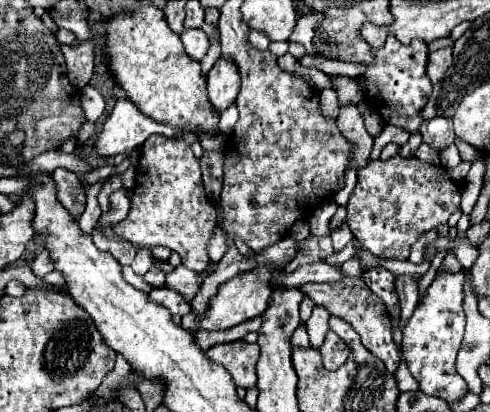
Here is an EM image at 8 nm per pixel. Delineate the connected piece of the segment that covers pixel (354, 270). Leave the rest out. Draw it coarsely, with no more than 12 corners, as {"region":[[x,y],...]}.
{"region":[[354,255],[342,265],[348,277],[358,277],[360,257]]}

